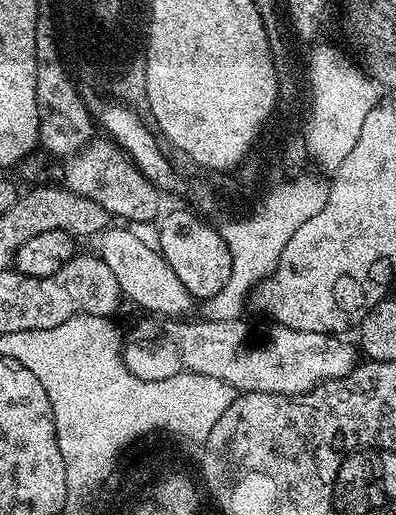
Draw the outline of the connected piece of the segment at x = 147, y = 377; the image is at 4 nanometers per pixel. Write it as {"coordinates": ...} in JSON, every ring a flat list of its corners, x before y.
{"coordinates":[[203,319,196,321,171,320,165,329,152,323,138,326,130,335,130,339,123,346,123,365,130,373,142,381,164,381,176,374,186,371,191,375,199,373,202,376,211,376,212,379,226,381,234,390,243,393,305,393,308,387,313,387,323,381,331,381,342,377,342,369,346,369,346,361,350,361,350,353,346,353,349,340,338,335,323,335,321,333,305,333,299,329,274,327,270,333,270,342,267,345,254,346,250,338,250,329,245,320,239,319,230,322,210,322]]}

